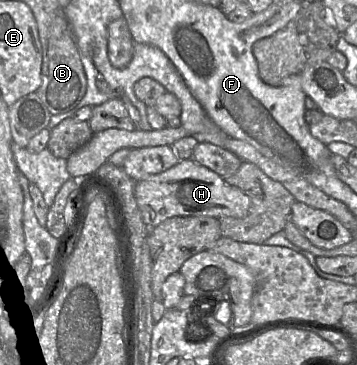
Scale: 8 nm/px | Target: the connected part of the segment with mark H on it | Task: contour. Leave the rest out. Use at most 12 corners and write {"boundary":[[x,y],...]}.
{"boundary":[[192,159],[137,181],[149,228],[240,218],[250,199]]}

